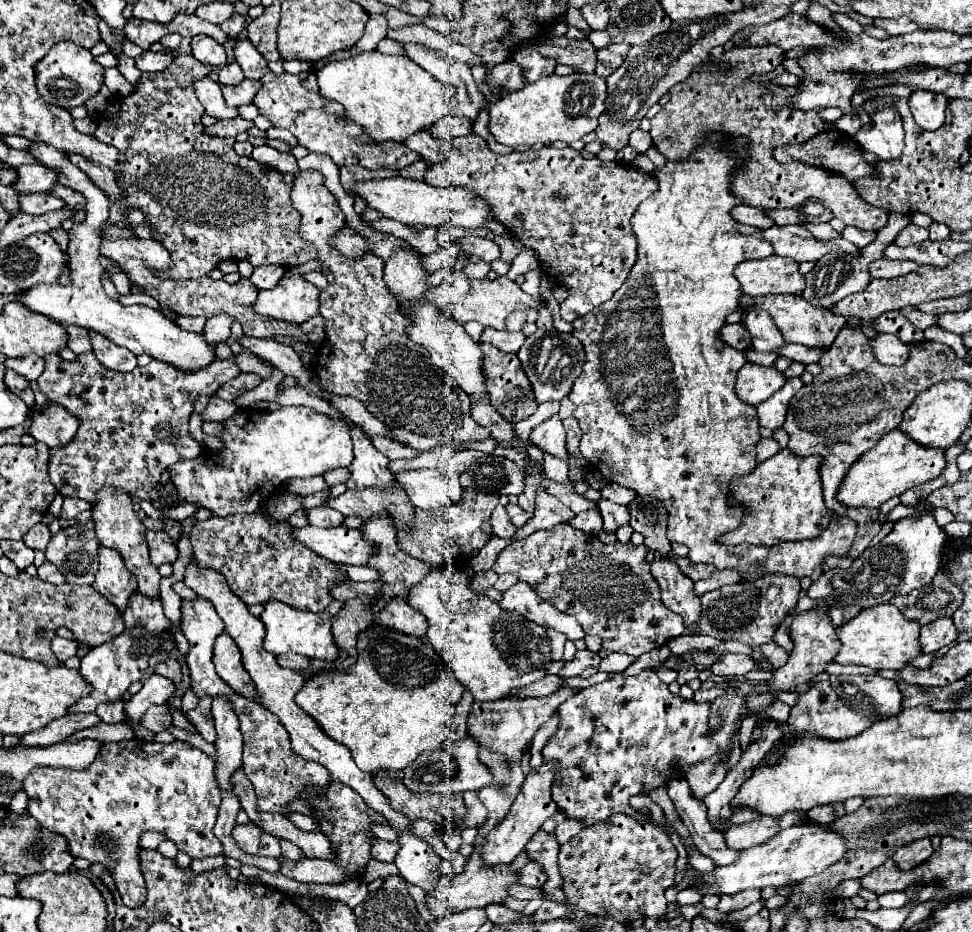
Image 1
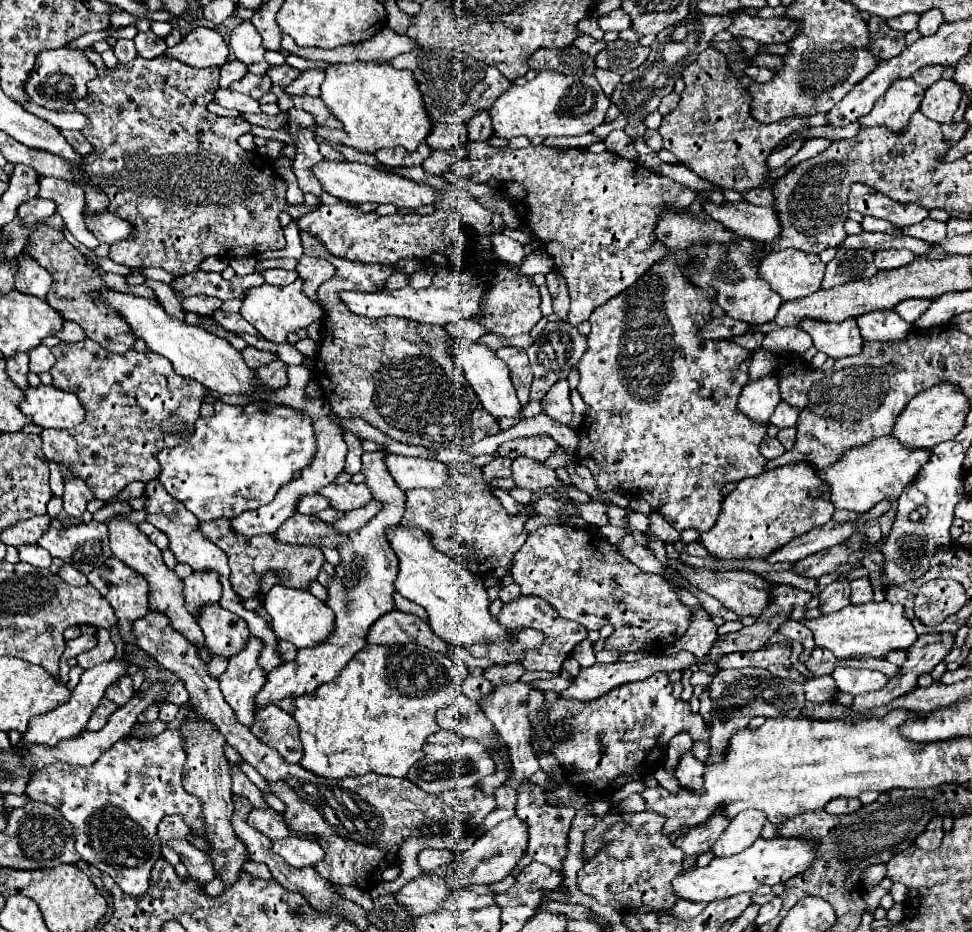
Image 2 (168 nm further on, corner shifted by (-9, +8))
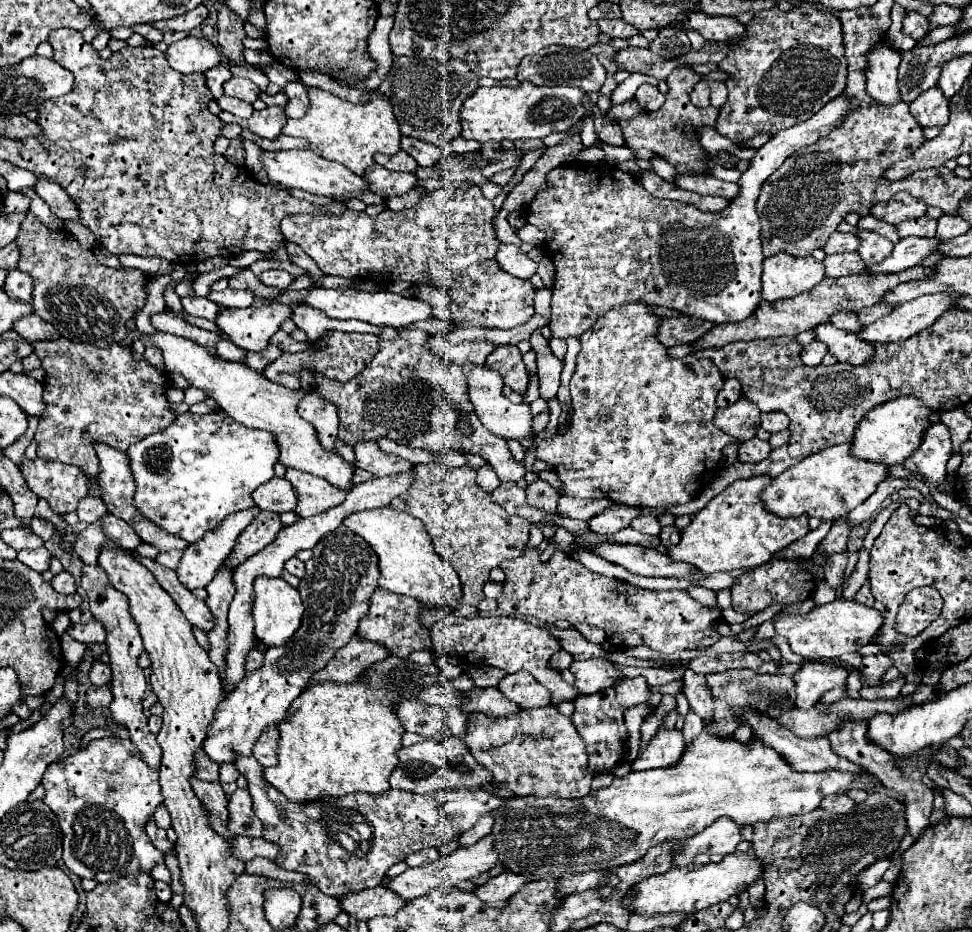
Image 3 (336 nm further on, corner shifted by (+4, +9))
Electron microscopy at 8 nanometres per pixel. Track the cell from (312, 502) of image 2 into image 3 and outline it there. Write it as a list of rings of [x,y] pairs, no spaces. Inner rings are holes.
[[[274,477],[266,485],[260,485],[254,493],[254,503],[272,513],[284,513],[296,509],[296,489],[292,489],[292,483],[288,479]]]

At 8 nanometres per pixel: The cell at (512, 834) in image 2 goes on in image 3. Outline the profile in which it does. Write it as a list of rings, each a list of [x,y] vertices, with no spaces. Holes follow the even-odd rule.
[[[486,835],[482,837],[478,843],[474,845],[466,845],[466,847],[458,847],[454,853],[450,853],[448,857],[440,857],[436,859],[434,863],[428,863],[428,865],[420,865],[420,867],[408,867],[402,875],[394,877],[388,887],[392,891],[396,891],[400,897],[404,899],[416,899],[416,897],[422,897],[424,893],[428,893],[430,889],[434,887],[454,887],[458,881],[466,881],[466,879],[472,879],[472,877],[478,877],[486,871],[490,871],[496,863],[498,863],[498,853],[494,849],[494,835]]]

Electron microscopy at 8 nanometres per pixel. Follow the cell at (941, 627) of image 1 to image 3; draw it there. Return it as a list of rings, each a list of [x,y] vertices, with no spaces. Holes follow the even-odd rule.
[[[868,655],[862,659],[860,673],[862,685],[882,685],[884,673],[892,667],[892,659],[888,655]]]

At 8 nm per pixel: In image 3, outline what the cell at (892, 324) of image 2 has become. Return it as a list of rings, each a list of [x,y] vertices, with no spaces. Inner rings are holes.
[[[840,311],[840,313],[832,315],[830,323],[832,323],[834,327],[838,327],[838,329],[852,331],[852,333],[860,333],[860,329],[862,329],[862,323],[860,323],[860,319],[858,319],[858,313],[852,313],[852,311],[850,311],[850,313],[848,313],[848,311]]]

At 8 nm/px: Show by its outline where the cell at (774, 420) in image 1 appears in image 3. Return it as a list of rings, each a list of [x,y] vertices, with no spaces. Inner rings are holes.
[[[770,411],[770,413],[762,413],[760,415],[760,419],[762,419],[762,429],[766,429],[766,431],[770,431],[770,433],[776,433],[776,431],[784,431],[786,427],[788,427],[788,417],[784,415],[784,413],[774,413],[774,411]]]

